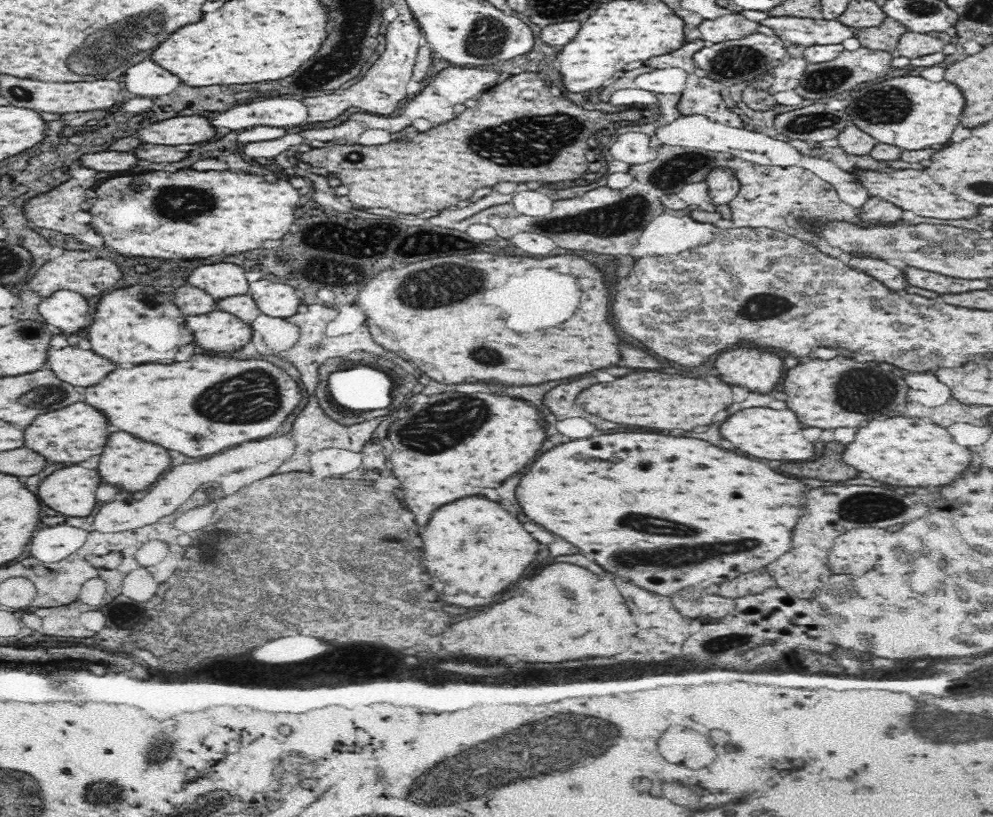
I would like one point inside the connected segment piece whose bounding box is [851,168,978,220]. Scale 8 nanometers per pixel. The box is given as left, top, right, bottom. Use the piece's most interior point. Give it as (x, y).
(910, 189)

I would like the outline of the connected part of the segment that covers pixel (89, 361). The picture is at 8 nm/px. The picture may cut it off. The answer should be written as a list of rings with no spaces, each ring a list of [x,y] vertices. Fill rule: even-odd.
[[[69,345],[59,350],[50,348],[45,368],[52,369],[62,380],[86,389],[100,384],[104,376],[116,370],[116,364],[112,364],[101,354],[94,353],[94,350]]]

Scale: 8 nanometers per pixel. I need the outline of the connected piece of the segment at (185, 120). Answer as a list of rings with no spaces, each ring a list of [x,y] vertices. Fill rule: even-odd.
[[[178,116],[164,122],[150,122],[150,126],[138,128],[138,138],[146,144],[198,144],[214,138],[216,130],[202,116]]]

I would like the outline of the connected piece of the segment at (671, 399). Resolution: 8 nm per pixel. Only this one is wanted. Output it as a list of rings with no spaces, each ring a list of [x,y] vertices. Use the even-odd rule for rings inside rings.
[[[634,372],[608,384],[594,384],[576,398],[580,408],[604,420],[654,430],[692,430],[696,426],[712,424],[714,414],[726,410],[732,402],[732,388],[714,376],[684,378],[662,372]]]

